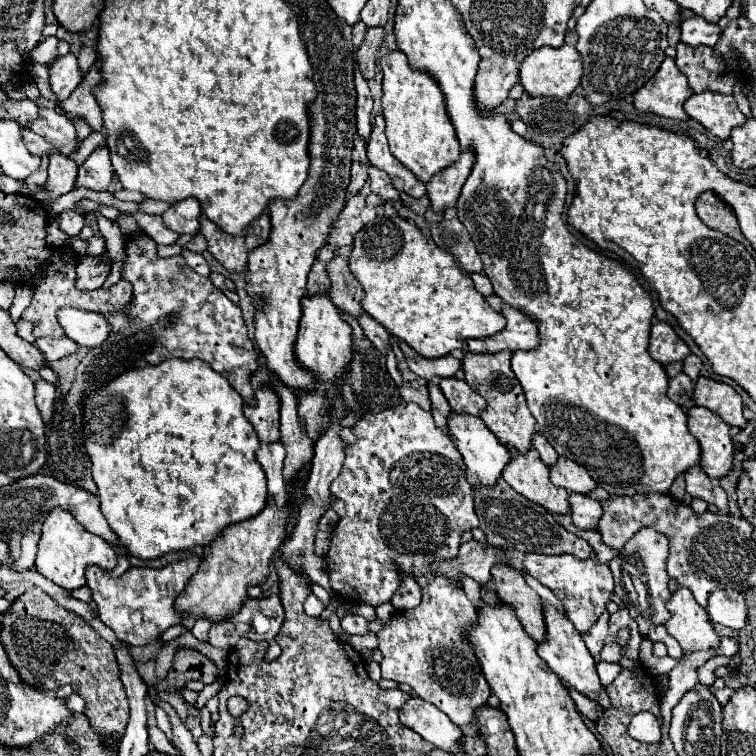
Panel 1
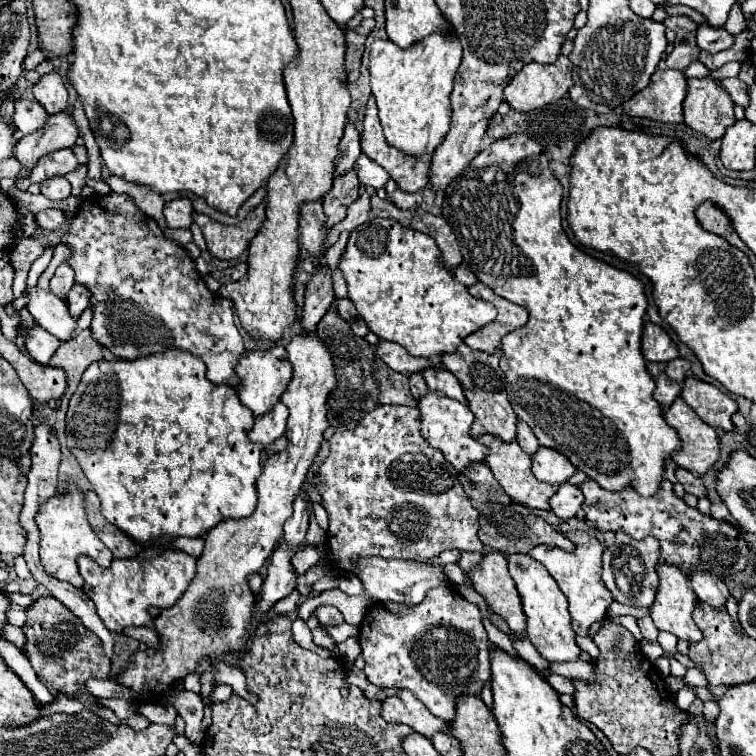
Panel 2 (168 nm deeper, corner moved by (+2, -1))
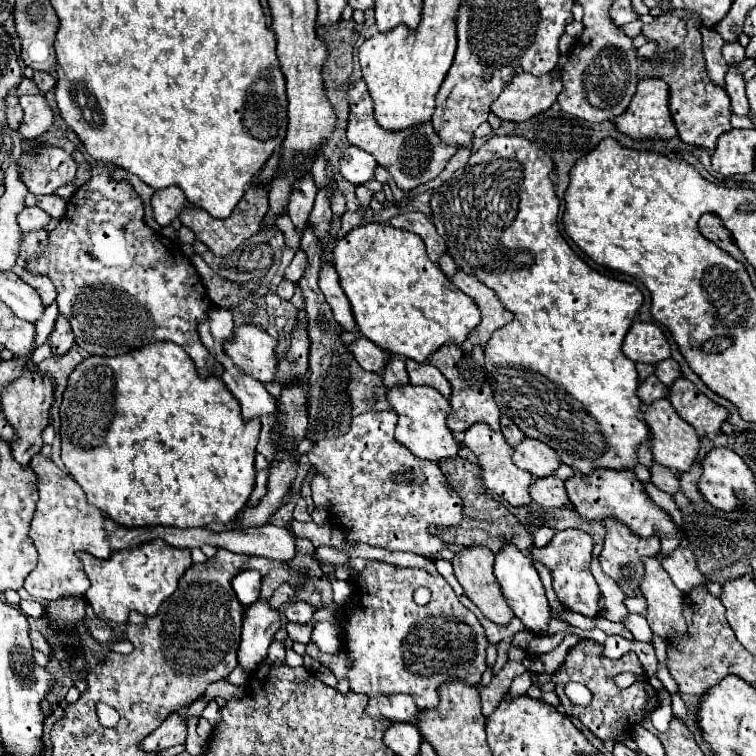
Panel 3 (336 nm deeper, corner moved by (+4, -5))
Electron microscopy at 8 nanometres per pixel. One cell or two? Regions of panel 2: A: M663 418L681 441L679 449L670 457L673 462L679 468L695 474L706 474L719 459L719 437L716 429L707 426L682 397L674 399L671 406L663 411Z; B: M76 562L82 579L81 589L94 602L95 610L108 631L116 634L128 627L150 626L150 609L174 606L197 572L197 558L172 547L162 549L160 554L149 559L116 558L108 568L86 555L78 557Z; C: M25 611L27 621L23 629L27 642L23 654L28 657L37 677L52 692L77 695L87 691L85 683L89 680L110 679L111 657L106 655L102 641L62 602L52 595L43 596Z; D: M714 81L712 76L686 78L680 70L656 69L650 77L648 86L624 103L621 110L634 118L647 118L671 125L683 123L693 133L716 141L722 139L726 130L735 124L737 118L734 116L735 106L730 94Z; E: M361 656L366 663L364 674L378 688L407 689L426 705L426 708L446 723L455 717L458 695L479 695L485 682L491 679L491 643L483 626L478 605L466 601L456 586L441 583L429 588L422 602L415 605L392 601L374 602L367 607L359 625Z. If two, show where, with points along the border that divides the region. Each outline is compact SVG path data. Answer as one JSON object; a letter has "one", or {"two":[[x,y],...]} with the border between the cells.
{"A":"one","B":"one","C":"one","D":{"two":[[687,78],[685,95],[682,102],[683,122]]},"E":"one"}

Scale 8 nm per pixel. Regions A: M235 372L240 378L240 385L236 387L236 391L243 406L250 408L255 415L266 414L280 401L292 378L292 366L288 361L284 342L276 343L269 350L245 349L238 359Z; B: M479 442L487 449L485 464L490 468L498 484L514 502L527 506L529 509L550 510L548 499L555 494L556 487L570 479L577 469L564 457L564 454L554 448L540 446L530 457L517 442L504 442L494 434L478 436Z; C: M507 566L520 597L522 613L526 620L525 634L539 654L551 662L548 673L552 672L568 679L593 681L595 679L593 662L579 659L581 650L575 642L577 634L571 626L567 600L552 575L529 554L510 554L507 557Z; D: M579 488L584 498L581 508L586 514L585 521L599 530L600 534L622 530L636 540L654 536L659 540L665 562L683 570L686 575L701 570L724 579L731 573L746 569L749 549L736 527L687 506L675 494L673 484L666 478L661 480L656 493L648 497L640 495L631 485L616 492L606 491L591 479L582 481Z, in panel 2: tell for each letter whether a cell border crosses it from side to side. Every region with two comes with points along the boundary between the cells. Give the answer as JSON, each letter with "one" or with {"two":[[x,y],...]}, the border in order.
{"A":"one","B":{"two":[[531,457],[530,469],[533,475],[537,479],[556,486]]},"C":{"two":[[578,659],[564,661],[550,661]]},"D":"one"}

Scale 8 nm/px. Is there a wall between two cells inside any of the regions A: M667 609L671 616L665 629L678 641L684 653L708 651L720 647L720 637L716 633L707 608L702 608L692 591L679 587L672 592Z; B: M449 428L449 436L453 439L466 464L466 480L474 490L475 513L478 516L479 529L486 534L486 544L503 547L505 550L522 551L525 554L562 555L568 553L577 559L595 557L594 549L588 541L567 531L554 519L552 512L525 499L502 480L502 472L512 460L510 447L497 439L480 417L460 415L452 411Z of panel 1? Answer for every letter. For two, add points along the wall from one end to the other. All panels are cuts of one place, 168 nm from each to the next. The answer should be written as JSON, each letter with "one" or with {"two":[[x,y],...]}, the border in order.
{"A":"one","B":{"two":[[500,477],[494,485],[478,487],[474,490]]}}

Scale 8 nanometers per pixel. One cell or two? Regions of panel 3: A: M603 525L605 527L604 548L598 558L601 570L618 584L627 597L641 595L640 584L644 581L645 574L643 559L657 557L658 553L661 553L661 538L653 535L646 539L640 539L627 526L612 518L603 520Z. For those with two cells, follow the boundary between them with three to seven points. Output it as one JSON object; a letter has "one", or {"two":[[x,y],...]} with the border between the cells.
{"A":"one"}

